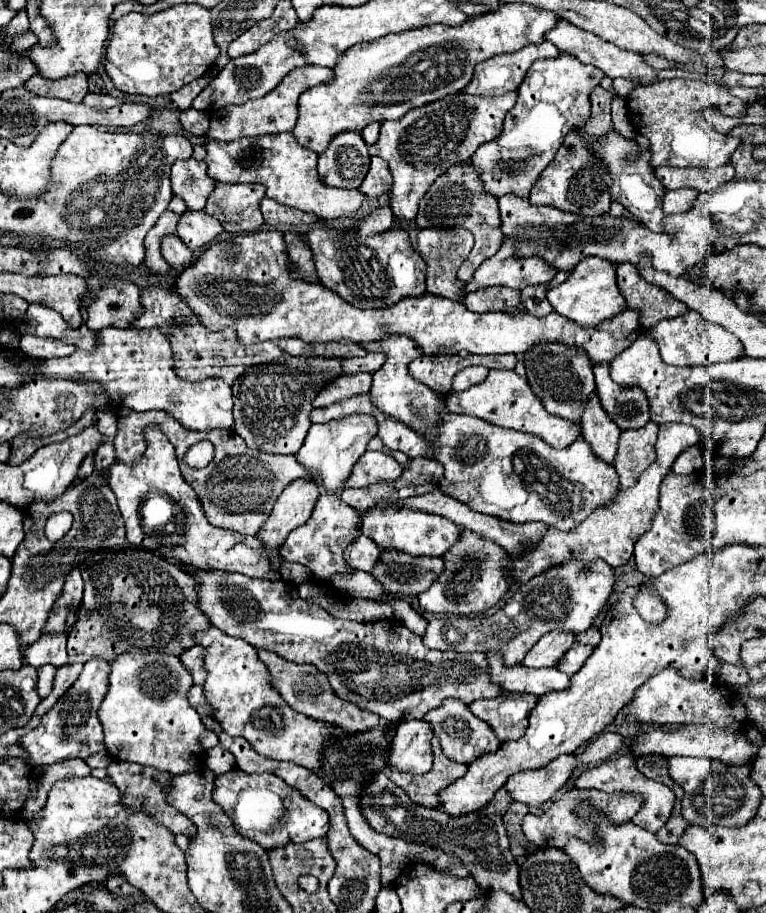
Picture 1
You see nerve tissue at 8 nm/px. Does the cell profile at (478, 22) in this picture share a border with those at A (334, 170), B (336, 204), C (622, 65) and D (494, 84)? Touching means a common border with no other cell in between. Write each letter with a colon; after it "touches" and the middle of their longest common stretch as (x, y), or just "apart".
A: touches (337, 134)
B: touches (301, 145)
C: touches (550, 28)
D: touches (494, 56)

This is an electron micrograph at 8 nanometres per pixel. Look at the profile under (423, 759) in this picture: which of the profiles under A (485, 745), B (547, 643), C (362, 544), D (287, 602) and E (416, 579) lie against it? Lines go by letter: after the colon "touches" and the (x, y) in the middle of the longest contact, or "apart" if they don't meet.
A: touches (429, 724)
B: apart
C: apart
D: touches (408, 719)
E: apart

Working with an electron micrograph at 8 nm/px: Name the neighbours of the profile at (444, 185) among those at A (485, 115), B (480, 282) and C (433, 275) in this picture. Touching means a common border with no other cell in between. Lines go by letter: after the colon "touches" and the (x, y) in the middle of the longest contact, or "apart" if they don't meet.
A: touches (433, 182)
B: touches (484, 262)
C: touches (471, 249)

